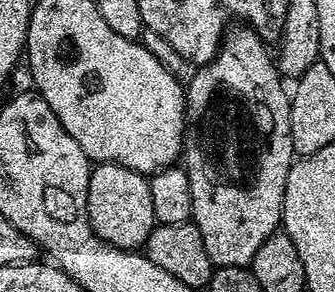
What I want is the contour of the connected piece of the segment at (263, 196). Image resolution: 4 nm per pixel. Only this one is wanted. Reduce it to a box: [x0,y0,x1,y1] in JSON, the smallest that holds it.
[184,25,295,267]

